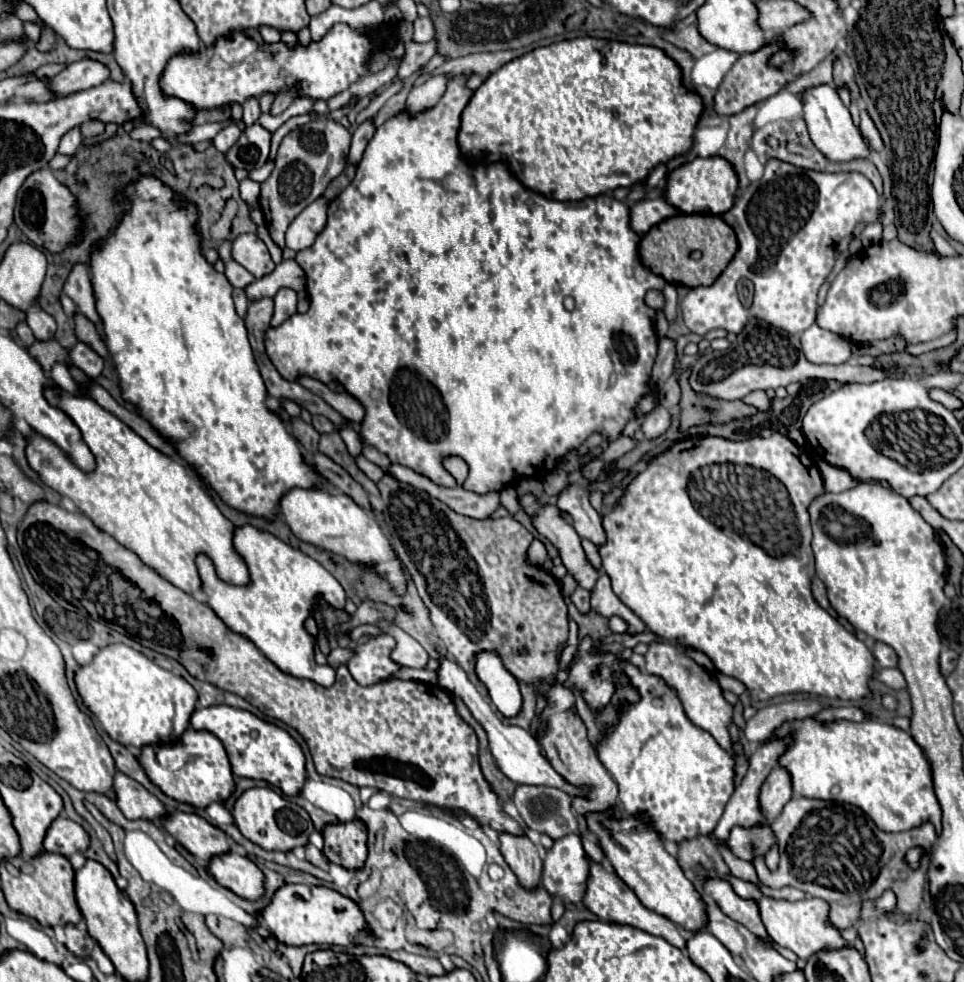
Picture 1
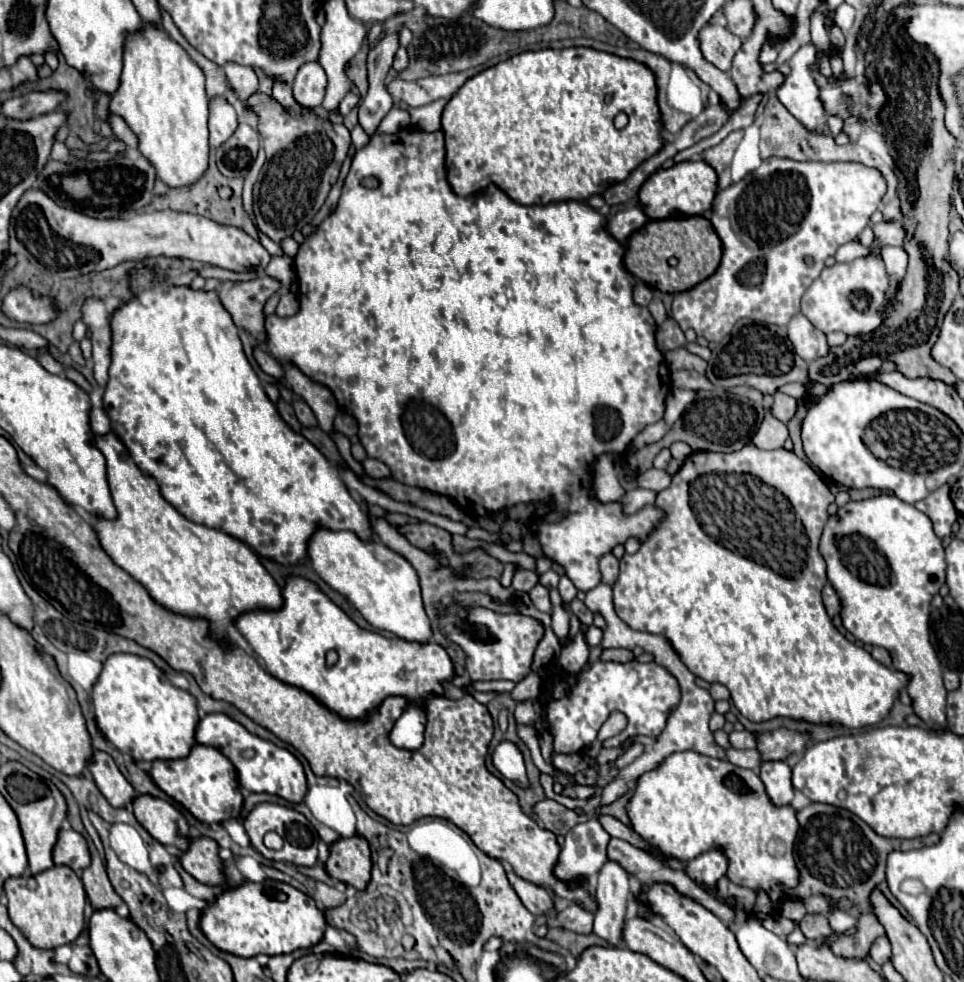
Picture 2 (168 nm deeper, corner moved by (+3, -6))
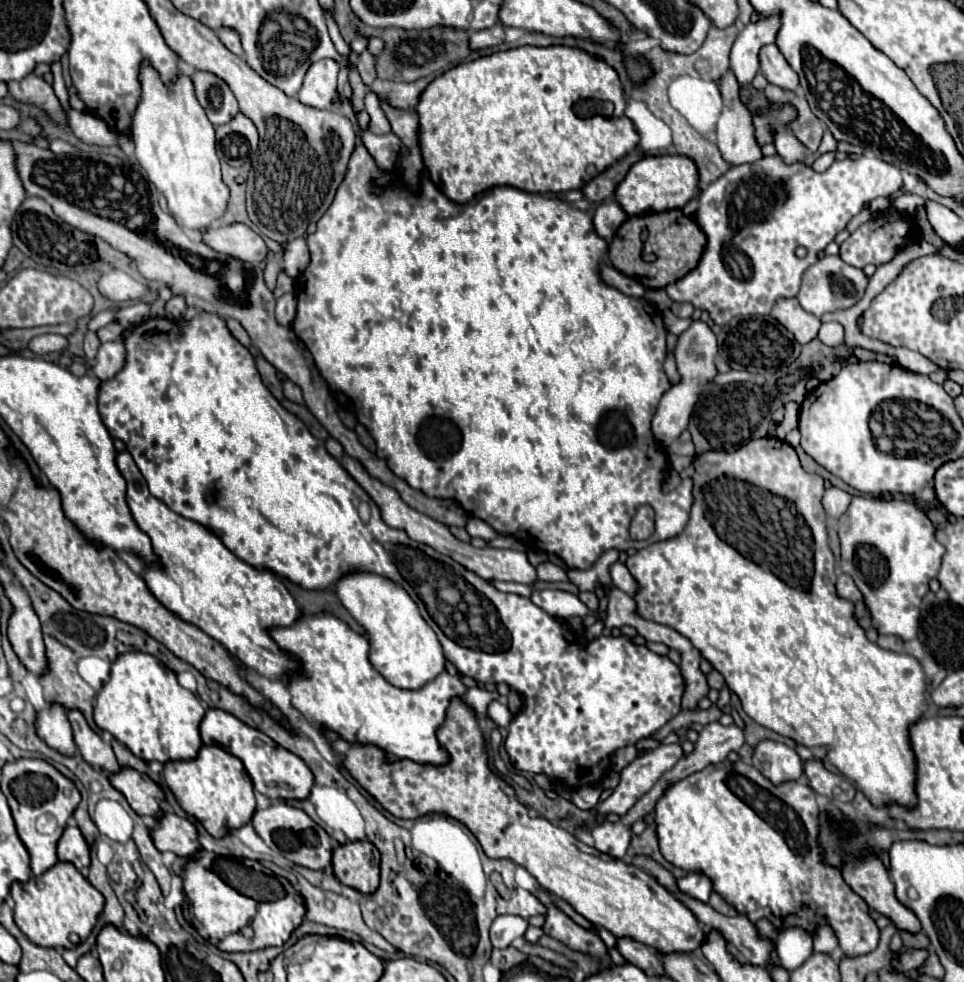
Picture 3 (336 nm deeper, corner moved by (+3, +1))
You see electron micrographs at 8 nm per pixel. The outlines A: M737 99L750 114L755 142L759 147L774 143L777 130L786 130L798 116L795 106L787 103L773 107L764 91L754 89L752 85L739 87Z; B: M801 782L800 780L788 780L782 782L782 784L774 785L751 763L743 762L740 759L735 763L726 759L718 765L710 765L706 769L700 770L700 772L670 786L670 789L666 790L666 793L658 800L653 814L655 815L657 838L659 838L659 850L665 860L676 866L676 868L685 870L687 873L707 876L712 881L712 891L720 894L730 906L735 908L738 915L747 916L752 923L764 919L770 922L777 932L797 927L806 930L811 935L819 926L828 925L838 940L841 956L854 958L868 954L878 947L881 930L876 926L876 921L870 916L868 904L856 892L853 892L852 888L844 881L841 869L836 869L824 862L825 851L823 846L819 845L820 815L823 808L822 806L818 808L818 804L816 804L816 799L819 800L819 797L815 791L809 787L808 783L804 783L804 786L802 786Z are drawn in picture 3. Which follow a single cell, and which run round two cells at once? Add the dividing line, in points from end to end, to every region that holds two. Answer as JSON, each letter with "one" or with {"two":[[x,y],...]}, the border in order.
{"A":"one","B":"one"}

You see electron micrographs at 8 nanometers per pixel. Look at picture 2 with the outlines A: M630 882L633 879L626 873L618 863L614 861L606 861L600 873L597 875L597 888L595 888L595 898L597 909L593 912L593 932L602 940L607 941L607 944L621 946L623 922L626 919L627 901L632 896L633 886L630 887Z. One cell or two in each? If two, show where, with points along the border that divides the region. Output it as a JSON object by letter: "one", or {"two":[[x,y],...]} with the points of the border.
{"A":"one"}

